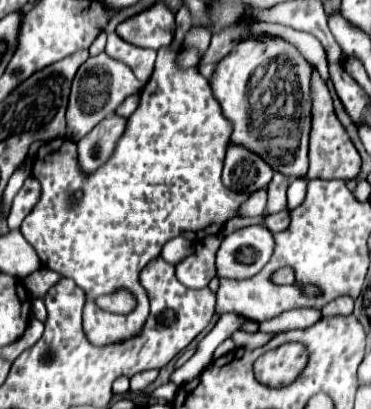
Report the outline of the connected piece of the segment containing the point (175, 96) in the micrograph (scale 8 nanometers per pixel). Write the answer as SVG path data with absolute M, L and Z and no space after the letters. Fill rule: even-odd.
M170 48L158 50L154 74L140 94L140 104L128 118L122 138L100 170L84 176L76 160L76 144L68 138L42 144L34 158L32 174L42 184L42 196L34 210L24 218L20 230L34 246L42 266L56 270L64 278L72 278L86 292L88 302L84 306L84 332L88 340L98 346L124 342L142 332L148 318L148 298L138 282L138 274L142 266L146 266L152 258L158 258L162 246L170 238L184 232L206 232L206 228L210 228L210 234L220 232L224 222L230 220L238 206L248 198L246 194L236 194L222 186L220 174L232 126L222 116L210 84L198 68L192 66L190 70L182 70L176 66L178 52L180 50L170 52ZM78 190L82 190L80 200L74 198L74 192ZM120 288L128 290L136 298L136 308L130 314L114 316L94 304L100 294L114 294Z

